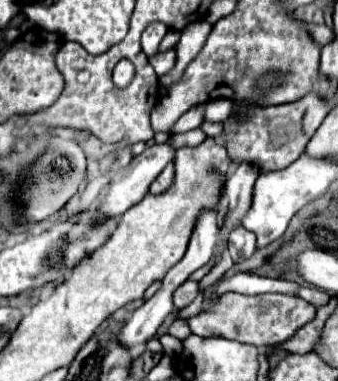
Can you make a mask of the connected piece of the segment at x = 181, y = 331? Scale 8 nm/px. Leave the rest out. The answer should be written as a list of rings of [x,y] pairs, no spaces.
[[[176,319],[176,321],[172,323],[172,327],[168,329],[168,333],[174,335],[174,337],[178,337],[180,341],[186,339],[186,337],[190,337],[192,333],[190,333],[190,327],[188,327],[188,319]]]

